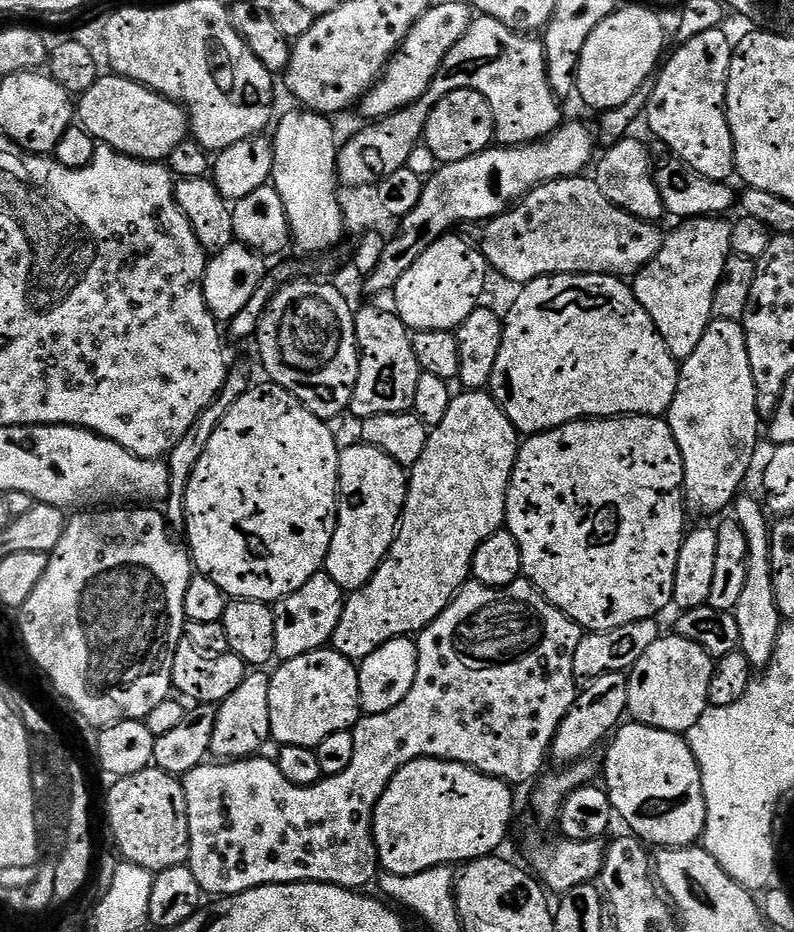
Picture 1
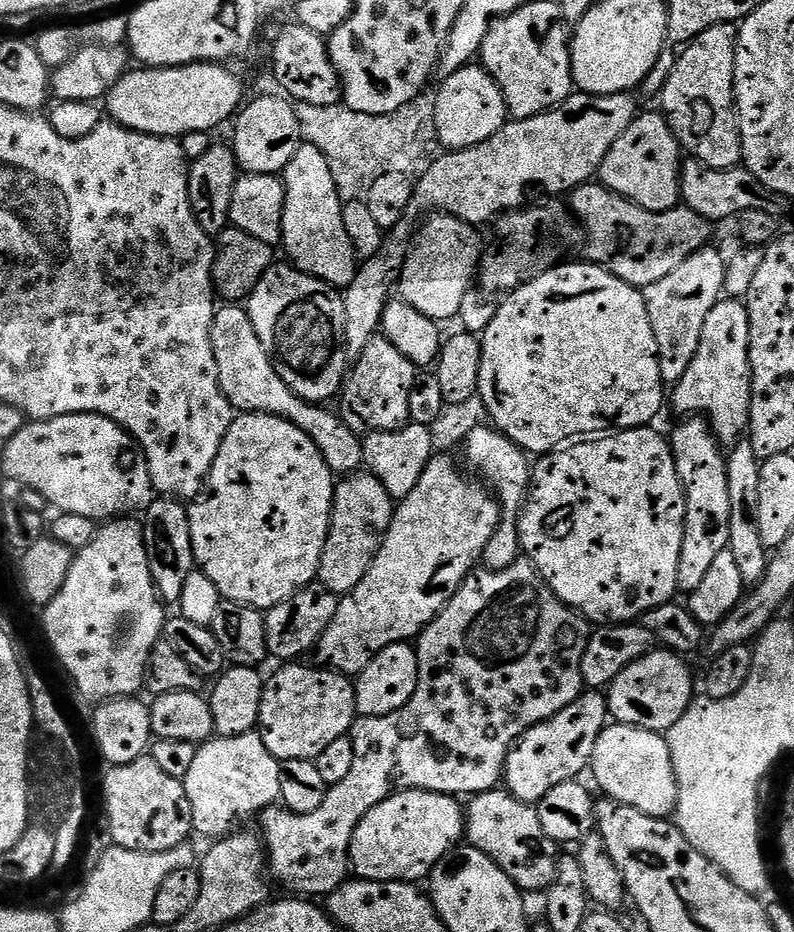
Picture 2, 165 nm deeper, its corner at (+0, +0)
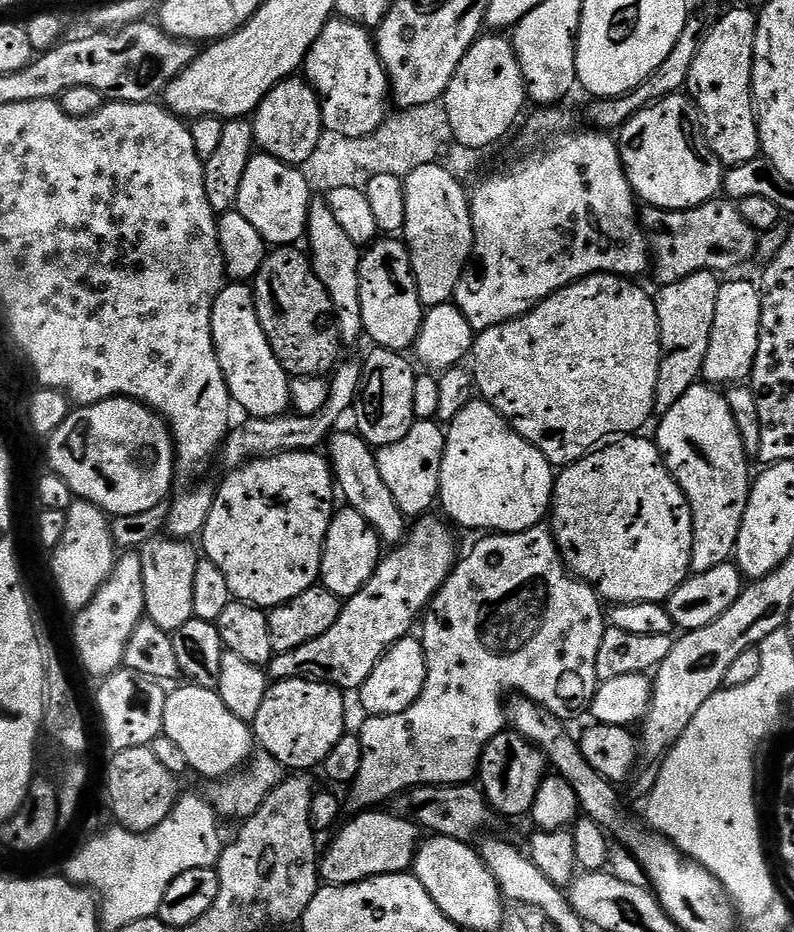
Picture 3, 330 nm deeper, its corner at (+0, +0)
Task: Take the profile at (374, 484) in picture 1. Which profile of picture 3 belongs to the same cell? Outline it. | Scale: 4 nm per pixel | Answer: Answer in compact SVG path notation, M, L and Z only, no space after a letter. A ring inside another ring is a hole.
M347 506L341 508L341 512L339 509L333 515L324 539L319 583L334 595L347 598L358 594L358 590L362 590L375 574L382 559L382 541L380 535L370 526L370 522L362 518L362 514Z

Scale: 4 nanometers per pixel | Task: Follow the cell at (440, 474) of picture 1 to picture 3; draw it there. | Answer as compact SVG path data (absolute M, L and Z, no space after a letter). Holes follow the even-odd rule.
M425 514L413 523L416 524L413 528L411 525L407 529L404 539L389 551L392 553L381 559L370 582L366 582L358 594L347 597L338 622L334 622L322 638L314 638L314 642L306 642L306 646L273 655L272 663L266 668L269 677L273 681L322 682L341 690L360 689L388 648L409 635L415 624L417 627L422 613L431 605L433 596L447 582L458 563L455 534L434 517Z

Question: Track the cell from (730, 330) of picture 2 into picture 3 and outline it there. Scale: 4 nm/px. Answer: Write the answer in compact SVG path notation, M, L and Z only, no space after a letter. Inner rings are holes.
M725 279L718 290L718 306L714 306L714 326L710 330L710 346L706 350L703 379L712 386L736 386L752 375L760 337L760 290L748 280Z

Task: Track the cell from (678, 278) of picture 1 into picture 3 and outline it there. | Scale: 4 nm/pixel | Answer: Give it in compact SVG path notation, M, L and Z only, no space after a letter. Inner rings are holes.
M695 272L673 284L663 285L660 296L655 297L656 313L660 323L660 369L656 387L656 412L663 414L690 390L690 386L701 379L706 350L710 346L710 330L714 326L714 306L718 306L718 290L721 281L715 272Z

